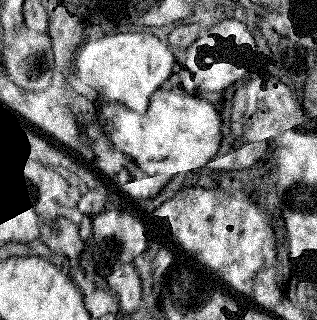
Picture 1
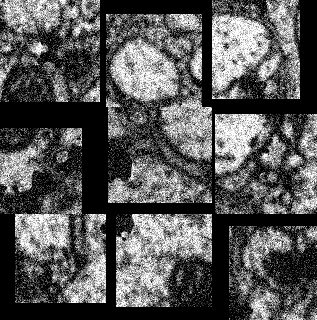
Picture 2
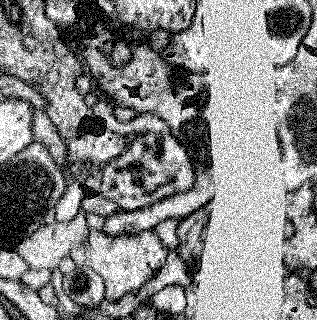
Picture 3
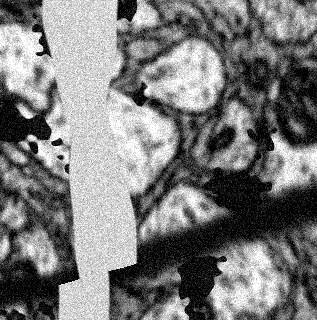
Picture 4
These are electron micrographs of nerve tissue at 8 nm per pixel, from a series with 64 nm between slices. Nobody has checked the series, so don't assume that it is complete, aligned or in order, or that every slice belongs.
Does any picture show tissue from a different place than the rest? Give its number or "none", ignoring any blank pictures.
3

